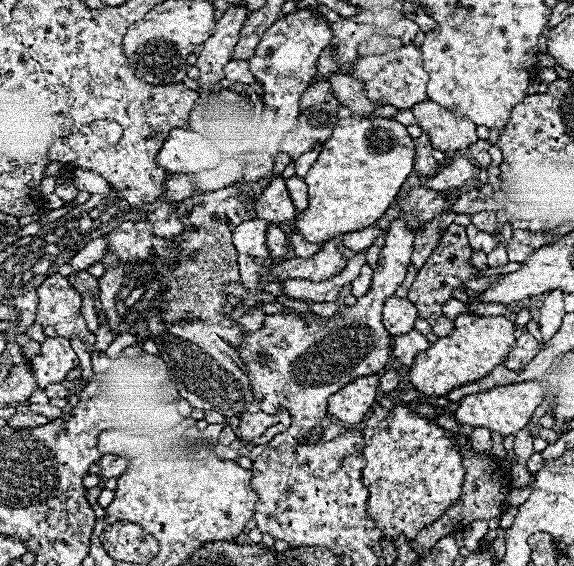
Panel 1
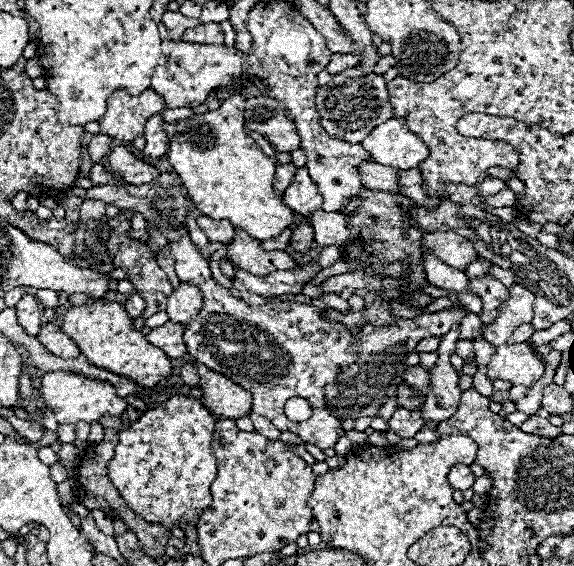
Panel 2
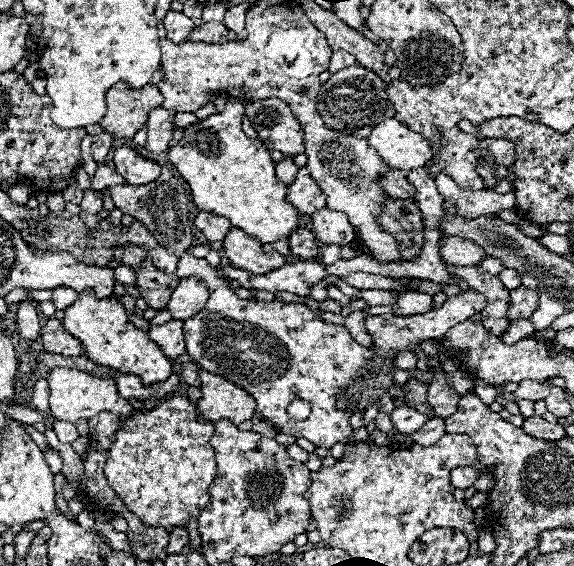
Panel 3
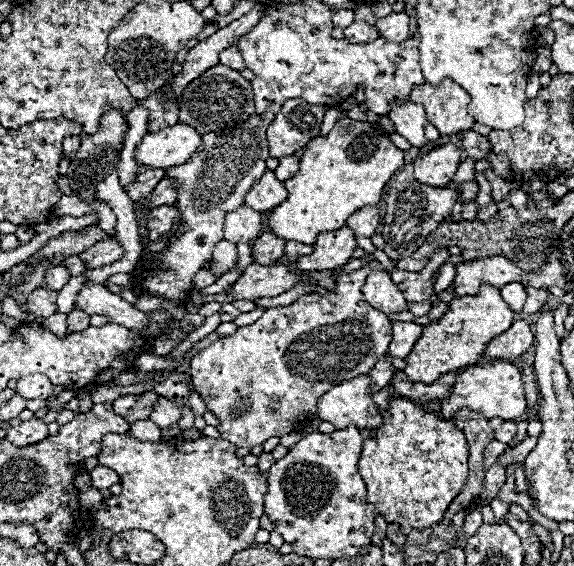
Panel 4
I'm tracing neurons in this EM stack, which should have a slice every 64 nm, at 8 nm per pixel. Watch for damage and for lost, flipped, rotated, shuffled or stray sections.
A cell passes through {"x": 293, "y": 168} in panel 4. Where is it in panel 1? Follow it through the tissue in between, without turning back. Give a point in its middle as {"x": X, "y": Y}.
{"x": 296, "y": 188}

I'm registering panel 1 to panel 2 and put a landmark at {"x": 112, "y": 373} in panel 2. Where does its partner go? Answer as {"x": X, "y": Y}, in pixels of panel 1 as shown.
{"x": 465, "y": 381}

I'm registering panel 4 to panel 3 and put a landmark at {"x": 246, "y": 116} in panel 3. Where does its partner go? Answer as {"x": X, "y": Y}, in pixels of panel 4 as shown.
{"x": 327, "y": 116}

